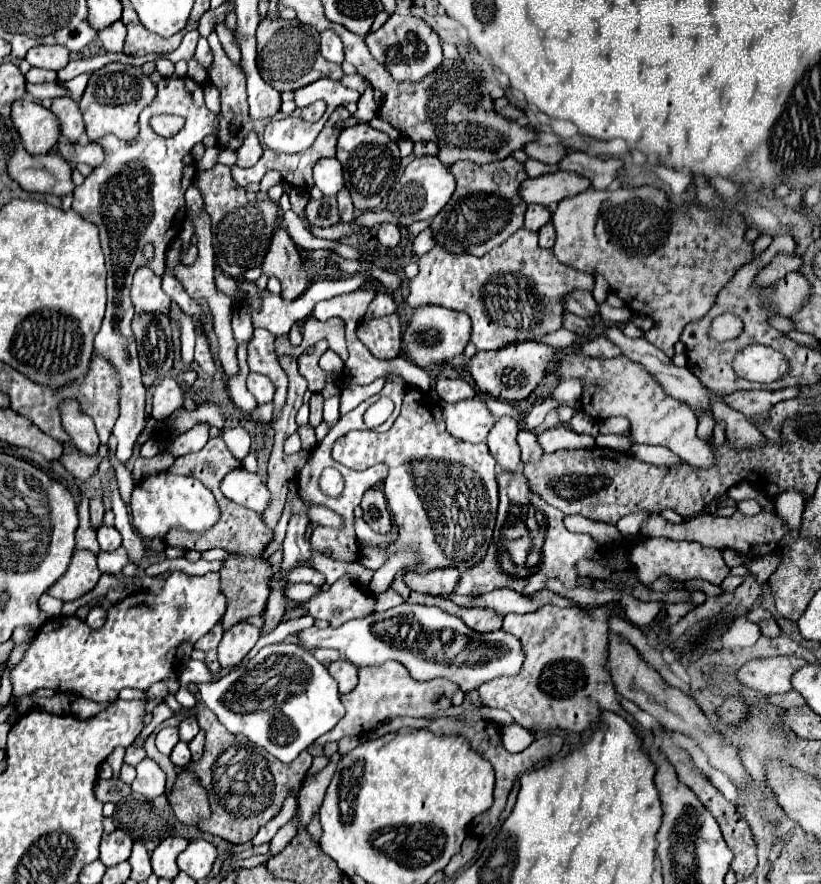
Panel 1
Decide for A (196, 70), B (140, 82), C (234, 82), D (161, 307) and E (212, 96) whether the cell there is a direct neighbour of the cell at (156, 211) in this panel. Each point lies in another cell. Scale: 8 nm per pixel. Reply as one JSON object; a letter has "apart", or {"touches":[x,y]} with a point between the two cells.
{"A":{"touches":[194,80]},"B":{"touches":[137,122]},"C":{"touches":[218,128]},"D":{"touches":[130,288]},"E":{"touches":[206,104]}}

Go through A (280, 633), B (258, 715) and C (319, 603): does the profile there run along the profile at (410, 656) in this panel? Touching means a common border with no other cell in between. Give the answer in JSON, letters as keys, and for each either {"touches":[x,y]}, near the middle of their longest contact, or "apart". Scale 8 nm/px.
{"A":{"touches":[305,629]},"B":{"touches":[303,648]},"C":{"touches":[351,619]}}

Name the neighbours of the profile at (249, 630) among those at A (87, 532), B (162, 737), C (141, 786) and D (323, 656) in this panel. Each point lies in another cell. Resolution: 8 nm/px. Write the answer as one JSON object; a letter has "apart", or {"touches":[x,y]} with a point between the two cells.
{"A":"apart","B":"apart","C":"apart","D":"apart"}

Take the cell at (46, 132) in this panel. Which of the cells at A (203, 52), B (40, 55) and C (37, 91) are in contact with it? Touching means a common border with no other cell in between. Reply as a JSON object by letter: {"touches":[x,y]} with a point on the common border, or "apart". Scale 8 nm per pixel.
{"A":"apart","B":"apart","C":{"touches":[32,98]}}

